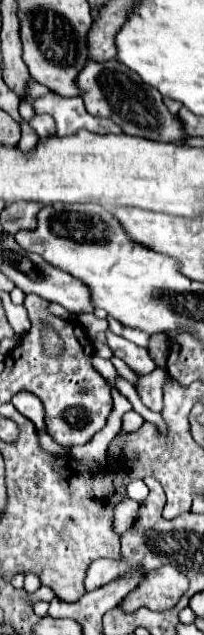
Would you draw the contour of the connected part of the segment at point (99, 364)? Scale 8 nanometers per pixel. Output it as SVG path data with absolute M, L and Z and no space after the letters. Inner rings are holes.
M97 356L92 357L92 364L96 370L101 373L101 376L109 382L111 390L115 390L115 378L117 378L117 372L115 372L115 366L109 362L109 360L99 358Z

